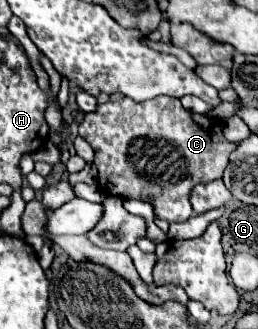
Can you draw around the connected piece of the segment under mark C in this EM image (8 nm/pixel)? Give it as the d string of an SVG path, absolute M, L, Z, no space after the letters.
M156 96L154 100L148 100L148 102L132 102L130 98L110 98L110 102L106 104L100 104L96 112L92 114L86 114L84 116L84 122L80 124L80 136L94 148L96 156L94 156L94 164L98 168L98 186L104 194L108 196L120 196L120 198L132 198L132 200L140 200L140 194L152 194L152 198L156 198L156 214L158 218L166 220L166 222L184 222L192 216L192 206L190 206L190 190L200 184L200 182L212 182L216 178L222 178L222 172L224 168L228 166L228 156L230 152L234 152L238 148L240 142L230 142L224 138L222 134L222 122L220 120L214 120L210 116L200 116L200 114L194 114L194 112L188 112L180 100L176 98L168 98L168 96Z

